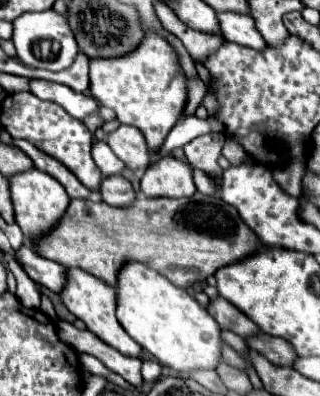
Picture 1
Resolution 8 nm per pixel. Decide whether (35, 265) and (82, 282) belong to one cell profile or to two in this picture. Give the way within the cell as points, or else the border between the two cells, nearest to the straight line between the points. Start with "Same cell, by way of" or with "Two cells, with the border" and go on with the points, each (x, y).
Two cells, with the border (60, 293), (66, 286), (66, 279), (68, 278), (68, 269)

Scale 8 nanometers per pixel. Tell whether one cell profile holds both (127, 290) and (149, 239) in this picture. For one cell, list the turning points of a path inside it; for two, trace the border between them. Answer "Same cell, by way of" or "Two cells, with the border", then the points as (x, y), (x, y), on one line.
Two cells, with the border (116, 289), (119, 272), (129, 262), (145, 264), (150, 269), (156, 270), (161, 276), (165, 276), (167, 280), (175, 283), (179, 288), (186, 289)

